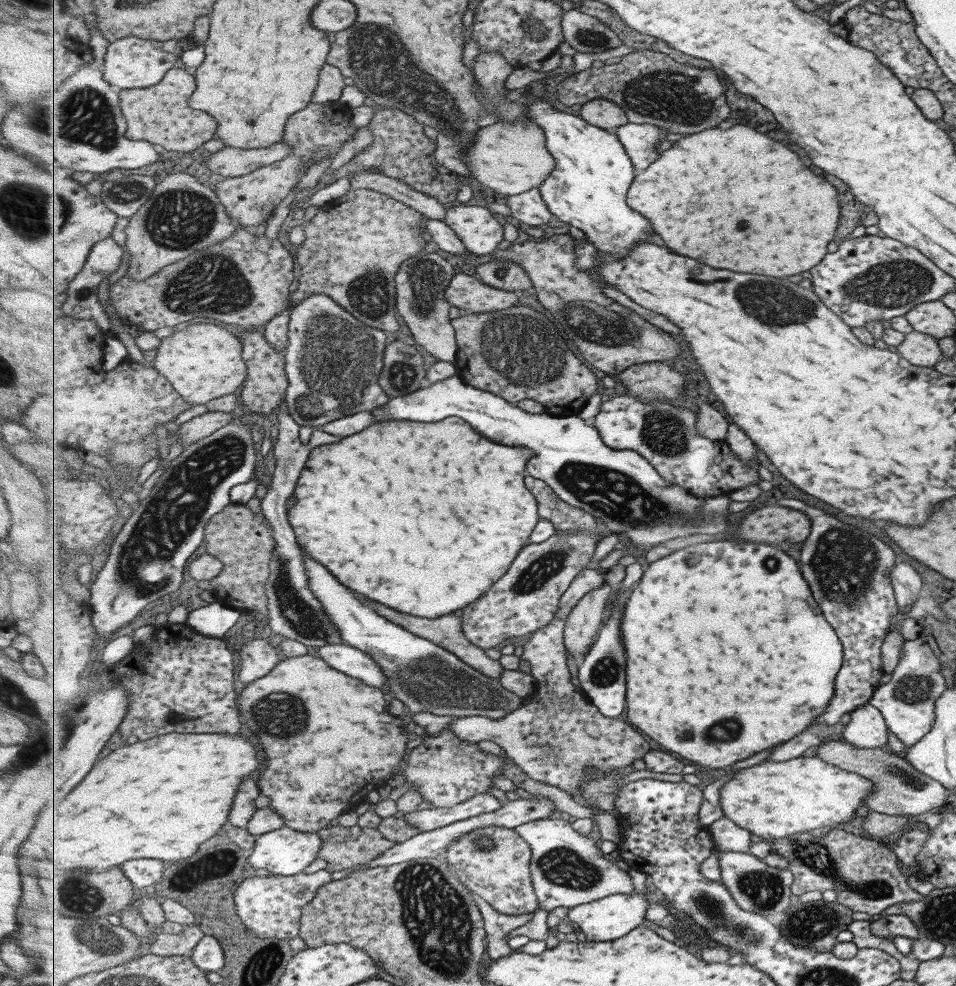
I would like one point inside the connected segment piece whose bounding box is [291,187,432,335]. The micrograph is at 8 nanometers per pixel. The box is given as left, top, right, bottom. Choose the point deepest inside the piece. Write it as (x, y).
(353, 251)

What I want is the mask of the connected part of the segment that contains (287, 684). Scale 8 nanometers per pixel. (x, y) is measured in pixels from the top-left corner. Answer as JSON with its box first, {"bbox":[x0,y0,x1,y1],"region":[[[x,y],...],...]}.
{"bbox":[239,655,416,833],"region":[[[319,655],[282,660],[269,676],[246,685],[239,695],[243,722],[251,728],[251,732],[257,732],[259,744],[265,752],[269,752],[267,758],[271,758],[267,760],[259,786],[263,786],[263,794],[273,800],[270,807],[283,816],[285,826],[309,833],[326,829],[331,820],[354,811],[362,802],[367,802],[367,794],[371,794],[371,790],[381,788],[391,775],[403,771],[416,739],[408,732],[408,726],[403,730],[404,720],[387,712],[387,701],[383,688],[369,686],[360,678],[341,674]]]}

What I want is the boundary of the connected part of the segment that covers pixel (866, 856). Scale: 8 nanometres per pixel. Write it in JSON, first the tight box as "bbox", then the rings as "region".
{"bbox":[773,828,924,916],"region":[[[839,828],[823,838],[801,833],[793,837],[773,840],[773,852],[789,861],[789,870],[795,875],[792,891],[795,896],[811,890],[833,890],[837,895],[835,904],[842,904],[852,912],[865,912],[871,916],[881,915],[892,904],[907,900],[921,900],[924,896],[917,893],[901,874],[900,864],[891,848],[865,837],[854,836]]]}

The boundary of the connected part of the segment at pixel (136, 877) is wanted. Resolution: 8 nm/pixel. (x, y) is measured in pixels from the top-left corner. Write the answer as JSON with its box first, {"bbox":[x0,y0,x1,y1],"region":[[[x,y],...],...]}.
{"bbox":[120,858,167,891],"region":[[[137,858],[120,866],[125,875],[139,891],[149,891],[163,878],[163,868],[167,863],[155,858]]]}

